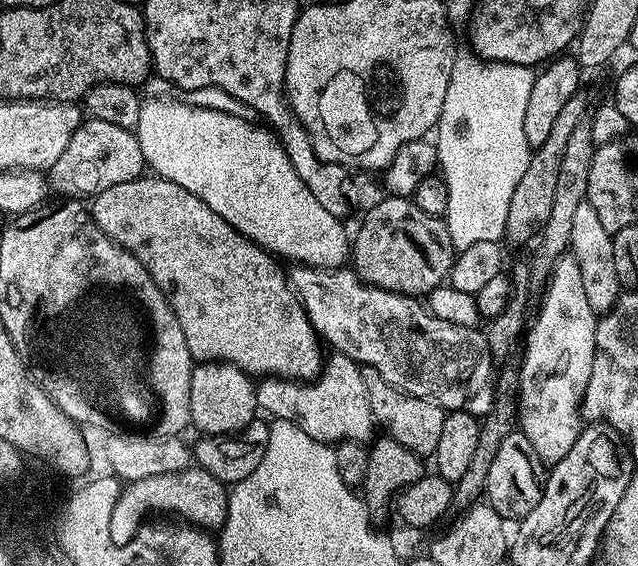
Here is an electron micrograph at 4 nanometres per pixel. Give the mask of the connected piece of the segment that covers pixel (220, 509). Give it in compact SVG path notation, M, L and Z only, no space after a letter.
M198 467L188 468L181 473L172 473L165 477L150 477L140 481L132 481L120 492L117 503L113 507L113 515L109 515L109 535L115 545L128 545L139 530L143 515L149 509L164 509L171 513L175 509L175 493L183 493L184 522L208 531L222 530L227 518L228 486L217 480L209 471Z

